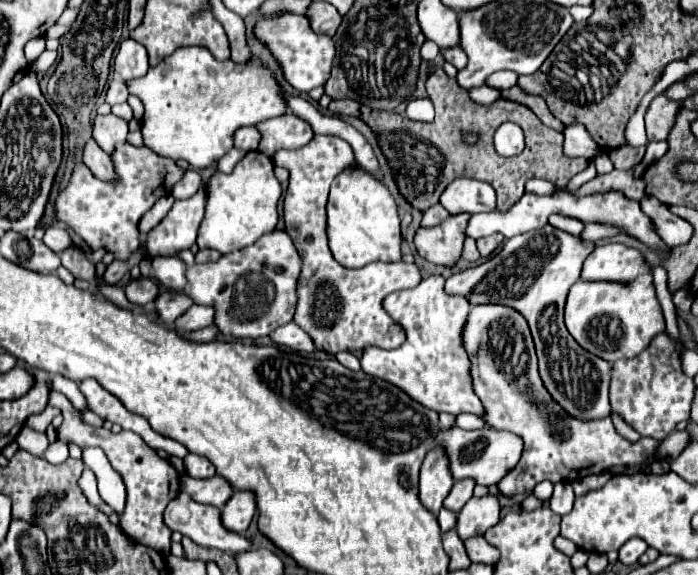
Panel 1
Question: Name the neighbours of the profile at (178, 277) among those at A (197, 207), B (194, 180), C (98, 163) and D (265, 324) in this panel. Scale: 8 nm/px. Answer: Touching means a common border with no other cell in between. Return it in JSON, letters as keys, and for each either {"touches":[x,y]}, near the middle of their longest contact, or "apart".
{"A":{"touches":[164,256]},"B":"apart","C":"apart","D":{"touches":[185,279]}}

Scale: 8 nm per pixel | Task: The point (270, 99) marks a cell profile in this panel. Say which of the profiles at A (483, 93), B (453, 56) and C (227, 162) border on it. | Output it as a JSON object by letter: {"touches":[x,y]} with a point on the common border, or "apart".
{"A":"apart","B":"apart","C":{"touches":[223,155]}}

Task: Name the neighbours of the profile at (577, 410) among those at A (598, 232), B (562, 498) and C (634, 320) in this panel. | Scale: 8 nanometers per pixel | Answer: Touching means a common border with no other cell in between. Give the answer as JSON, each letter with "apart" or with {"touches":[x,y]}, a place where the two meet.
{"A":{"touches":[586,240]},"B":"apart","C":{"touches":[570,333]}}

